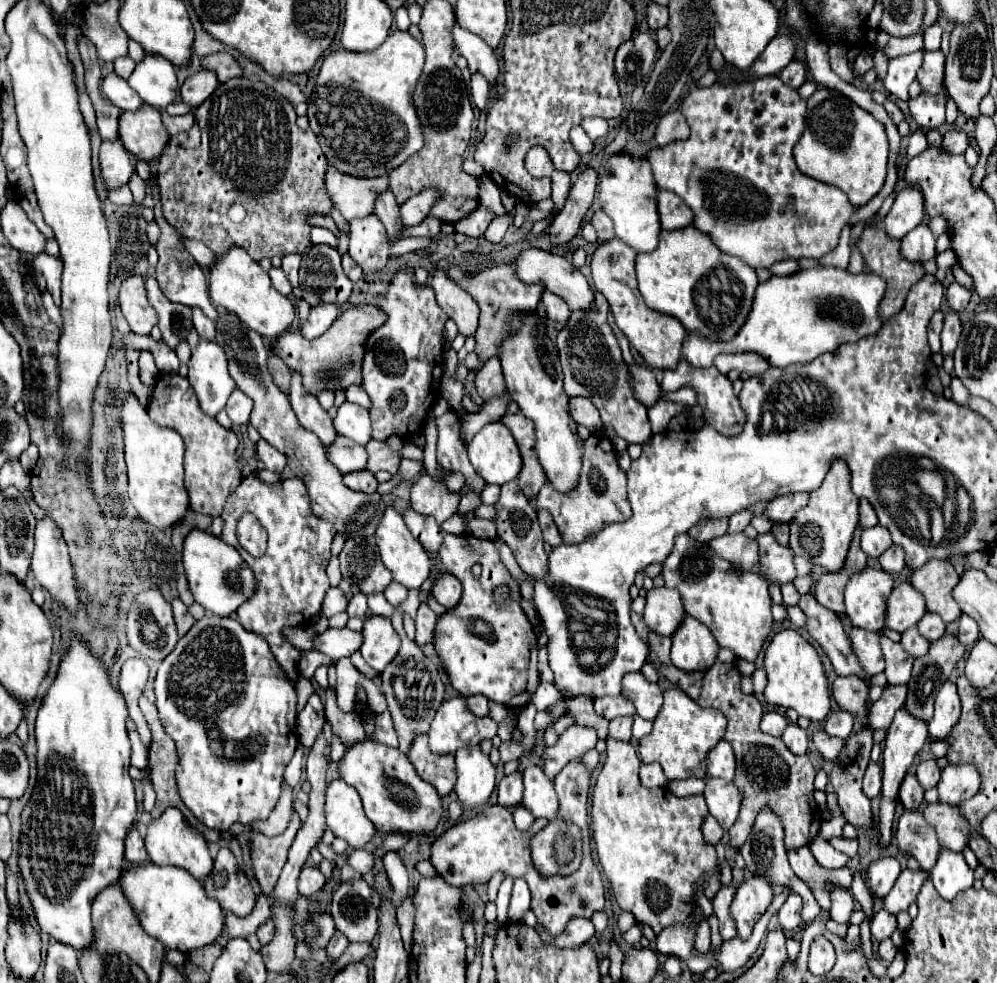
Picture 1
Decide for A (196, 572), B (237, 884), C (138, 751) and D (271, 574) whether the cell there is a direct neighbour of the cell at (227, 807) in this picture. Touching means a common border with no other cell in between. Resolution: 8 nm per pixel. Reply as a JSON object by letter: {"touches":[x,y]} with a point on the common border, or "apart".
{"A":{"touches":[219,616]},"B":"apart","C":"apart","D":{"touches":[268,645]}}

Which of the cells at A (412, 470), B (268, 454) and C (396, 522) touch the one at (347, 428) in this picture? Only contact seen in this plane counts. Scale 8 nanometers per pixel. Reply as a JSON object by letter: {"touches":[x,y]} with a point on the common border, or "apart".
{"A":"apart","B":"apart","C":"apart"}

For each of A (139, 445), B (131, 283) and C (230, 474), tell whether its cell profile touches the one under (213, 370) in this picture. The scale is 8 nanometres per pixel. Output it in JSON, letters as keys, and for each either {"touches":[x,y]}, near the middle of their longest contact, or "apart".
{"A":"apart","B":"apart","C":{"touches":[196,399]}}

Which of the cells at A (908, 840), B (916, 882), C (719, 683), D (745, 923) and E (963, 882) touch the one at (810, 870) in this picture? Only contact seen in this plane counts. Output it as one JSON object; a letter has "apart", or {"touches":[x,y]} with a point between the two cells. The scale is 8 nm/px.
{"A":"apart","B":"apart","C":{"touches":[798,848]},"D":"apart","E":"apart"}

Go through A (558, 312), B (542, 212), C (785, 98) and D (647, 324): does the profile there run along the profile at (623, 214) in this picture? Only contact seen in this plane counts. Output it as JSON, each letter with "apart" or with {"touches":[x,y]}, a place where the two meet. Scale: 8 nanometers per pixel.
{"A":"apart","B":"apart","C":{"touches":[652,173]},"D":{"touches":[626,244]}}

